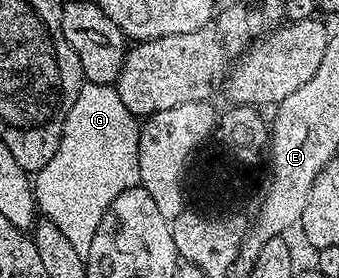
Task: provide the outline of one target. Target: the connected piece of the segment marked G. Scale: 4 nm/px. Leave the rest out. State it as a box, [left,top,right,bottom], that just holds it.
[33,82,140,256]

